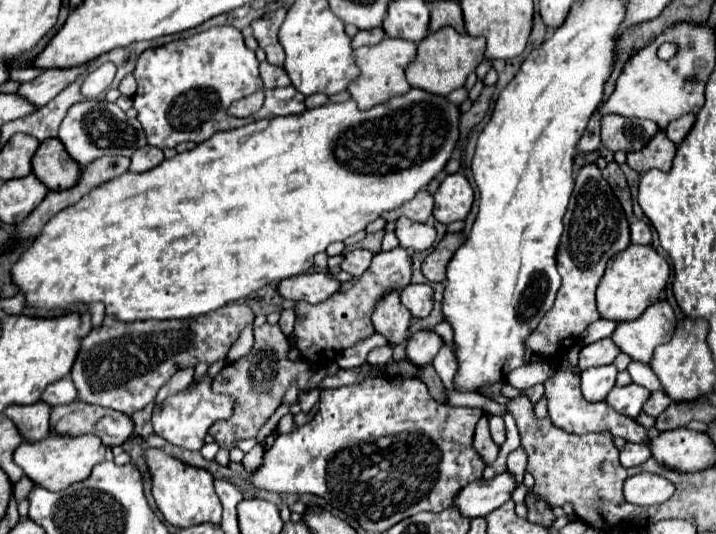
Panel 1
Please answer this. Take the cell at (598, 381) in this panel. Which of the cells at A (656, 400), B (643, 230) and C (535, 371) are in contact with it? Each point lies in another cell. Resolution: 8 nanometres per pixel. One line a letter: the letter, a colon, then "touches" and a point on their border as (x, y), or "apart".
A: apart
B: apart
C: apart

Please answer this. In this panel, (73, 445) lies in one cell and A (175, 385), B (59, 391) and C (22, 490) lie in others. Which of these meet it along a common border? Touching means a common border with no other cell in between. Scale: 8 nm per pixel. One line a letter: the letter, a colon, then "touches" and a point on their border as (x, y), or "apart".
A: apart
B: apart
C: touches (30, 479)

